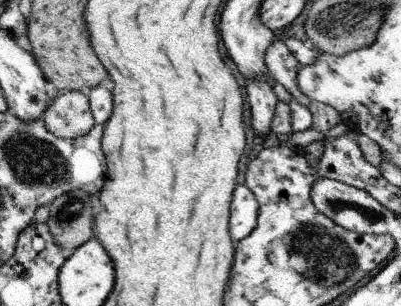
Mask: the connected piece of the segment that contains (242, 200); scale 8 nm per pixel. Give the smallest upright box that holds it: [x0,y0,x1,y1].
[230,184,258,240]

